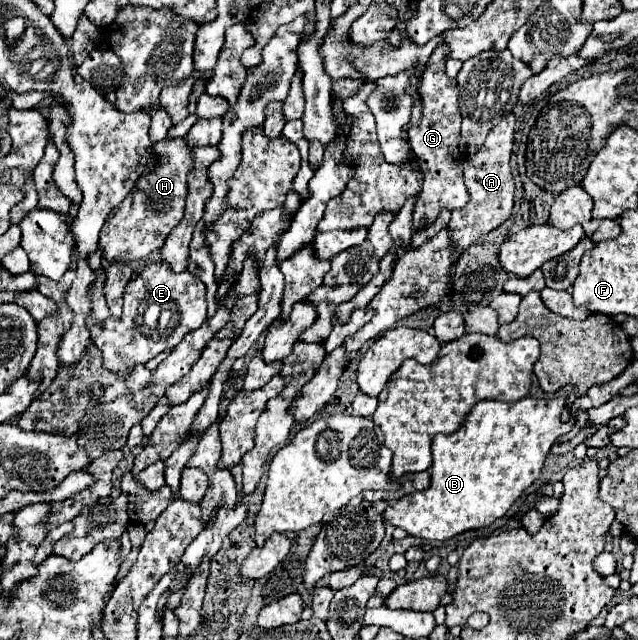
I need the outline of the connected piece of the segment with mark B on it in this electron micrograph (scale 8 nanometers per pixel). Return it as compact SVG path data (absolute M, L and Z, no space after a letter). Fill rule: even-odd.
M524 397L516 403L502 401L480 401L472 407L464 425L450 435L436 435L432 443L432 485L426 491L416 491L402 497L398 503L386 507L384 519L394 527L404 529L408 535L422 537L428 541L446 541L458 533L480 529L492 525L496 519L504 517L514 501L538 479L548 449L554 441L572 429L572 421L562 421L566 407L566 397L556 397L552 401L542 401L534 397Z

